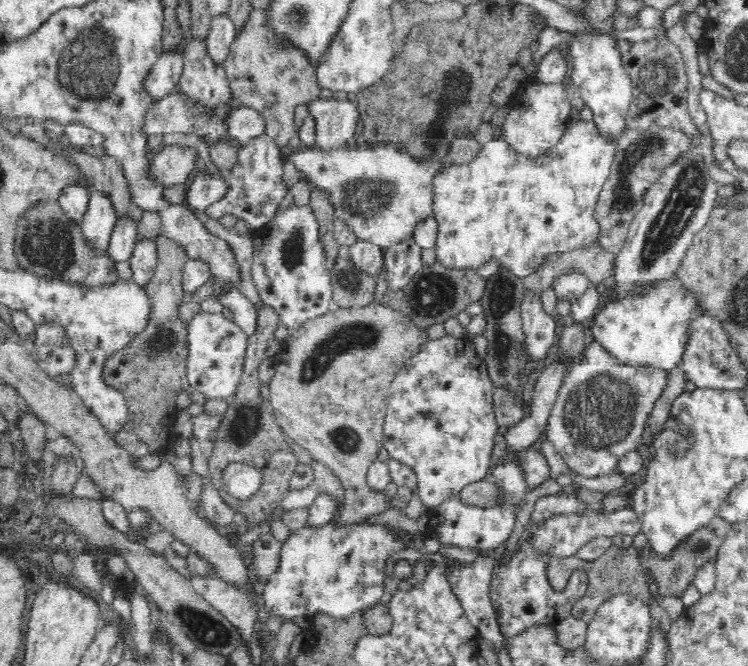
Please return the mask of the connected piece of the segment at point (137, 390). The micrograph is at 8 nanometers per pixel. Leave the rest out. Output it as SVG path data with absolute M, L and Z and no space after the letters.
M164 234L154 238L157 244L157 265L149 282L144 284L144 292L148 295L149 312L148 323L141 332L138 332L138 364L126 364L126 356L130 354L116 354L113 352L102 364L100 375L104 383L114 387L124 395L127 406L127 420L123 428L139 436L140 443L149 448L150 452L168 452L174 447L178 434L173 430L173 416L178 409L176 396L182 390L191 390L187 380L186 358L188 352L188 323L180 319L180 303L184 300L182 292L183 266L190 259L183 248L170 240Z

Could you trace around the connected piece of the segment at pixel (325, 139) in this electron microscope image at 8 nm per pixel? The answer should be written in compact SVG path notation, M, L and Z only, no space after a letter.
M316 97L306 104L316 126L313 148L323 151L336 149L345 146L348 139L357 135L359 116L352 101Z

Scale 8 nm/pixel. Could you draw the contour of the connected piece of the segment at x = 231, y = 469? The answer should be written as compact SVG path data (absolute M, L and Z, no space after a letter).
M231 463L221 474L223 490L230 499L248 500L260 492L264 473L248 463Z

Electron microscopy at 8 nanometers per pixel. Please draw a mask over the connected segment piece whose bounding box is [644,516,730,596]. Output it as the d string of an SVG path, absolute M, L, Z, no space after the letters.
M716 516L700 530L694 532L684 544L680 544L680 548L676 548L674 556L670 556L670 560L656 560L656 556L650 554L650 558L646 558L646 562L644 562L644 566L650 568L649 572L652 572L651 576L654 576L655 584L658 584L657 592L660 592L662 596L682 596L682 590L686 584L690 584L694 580L700 564L716 558L719 547L728 537L729 528L730 524Z

